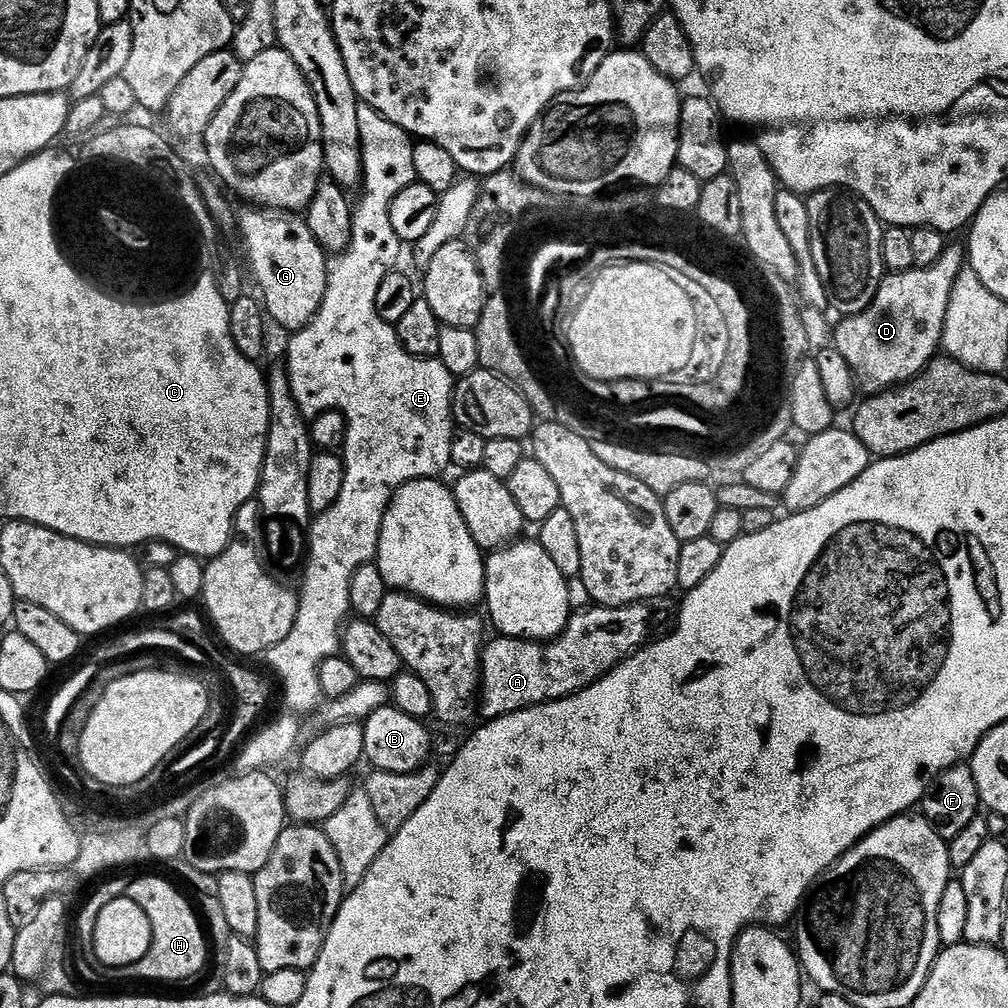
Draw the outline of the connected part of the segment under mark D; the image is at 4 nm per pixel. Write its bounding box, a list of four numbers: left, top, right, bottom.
[834,264,954,394]

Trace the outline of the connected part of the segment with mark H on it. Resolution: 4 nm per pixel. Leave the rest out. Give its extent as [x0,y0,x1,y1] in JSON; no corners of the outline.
[126,876,210,984]

